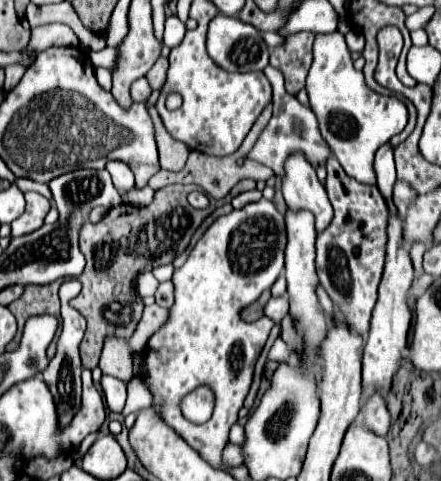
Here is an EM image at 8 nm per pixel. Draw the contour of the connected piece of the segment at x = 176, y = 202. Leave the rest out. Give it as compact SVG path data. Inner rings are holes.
M244 179L230 191L230 195L226 195L226 199L210 199L208 209L194 209L186 201L186 195L194 189L192 185L168 185L156 191L154 201L148 207L120 205L110 209L98 223L82 225L80 251L86 257L86 269L78 277L78 281L82 283L82 291L70 301L70 305L78 309L88 321L84 341L80 345L82 367L94 369L98 365L98 355L106 335L126 337L134 333L144 307L142 299L134 291L136 275L140 271L152 271L158 265L172 263L174 257L188 247L192 233L218 205L228 203L238 193L250 191L254 187L256 183L252 179Z

